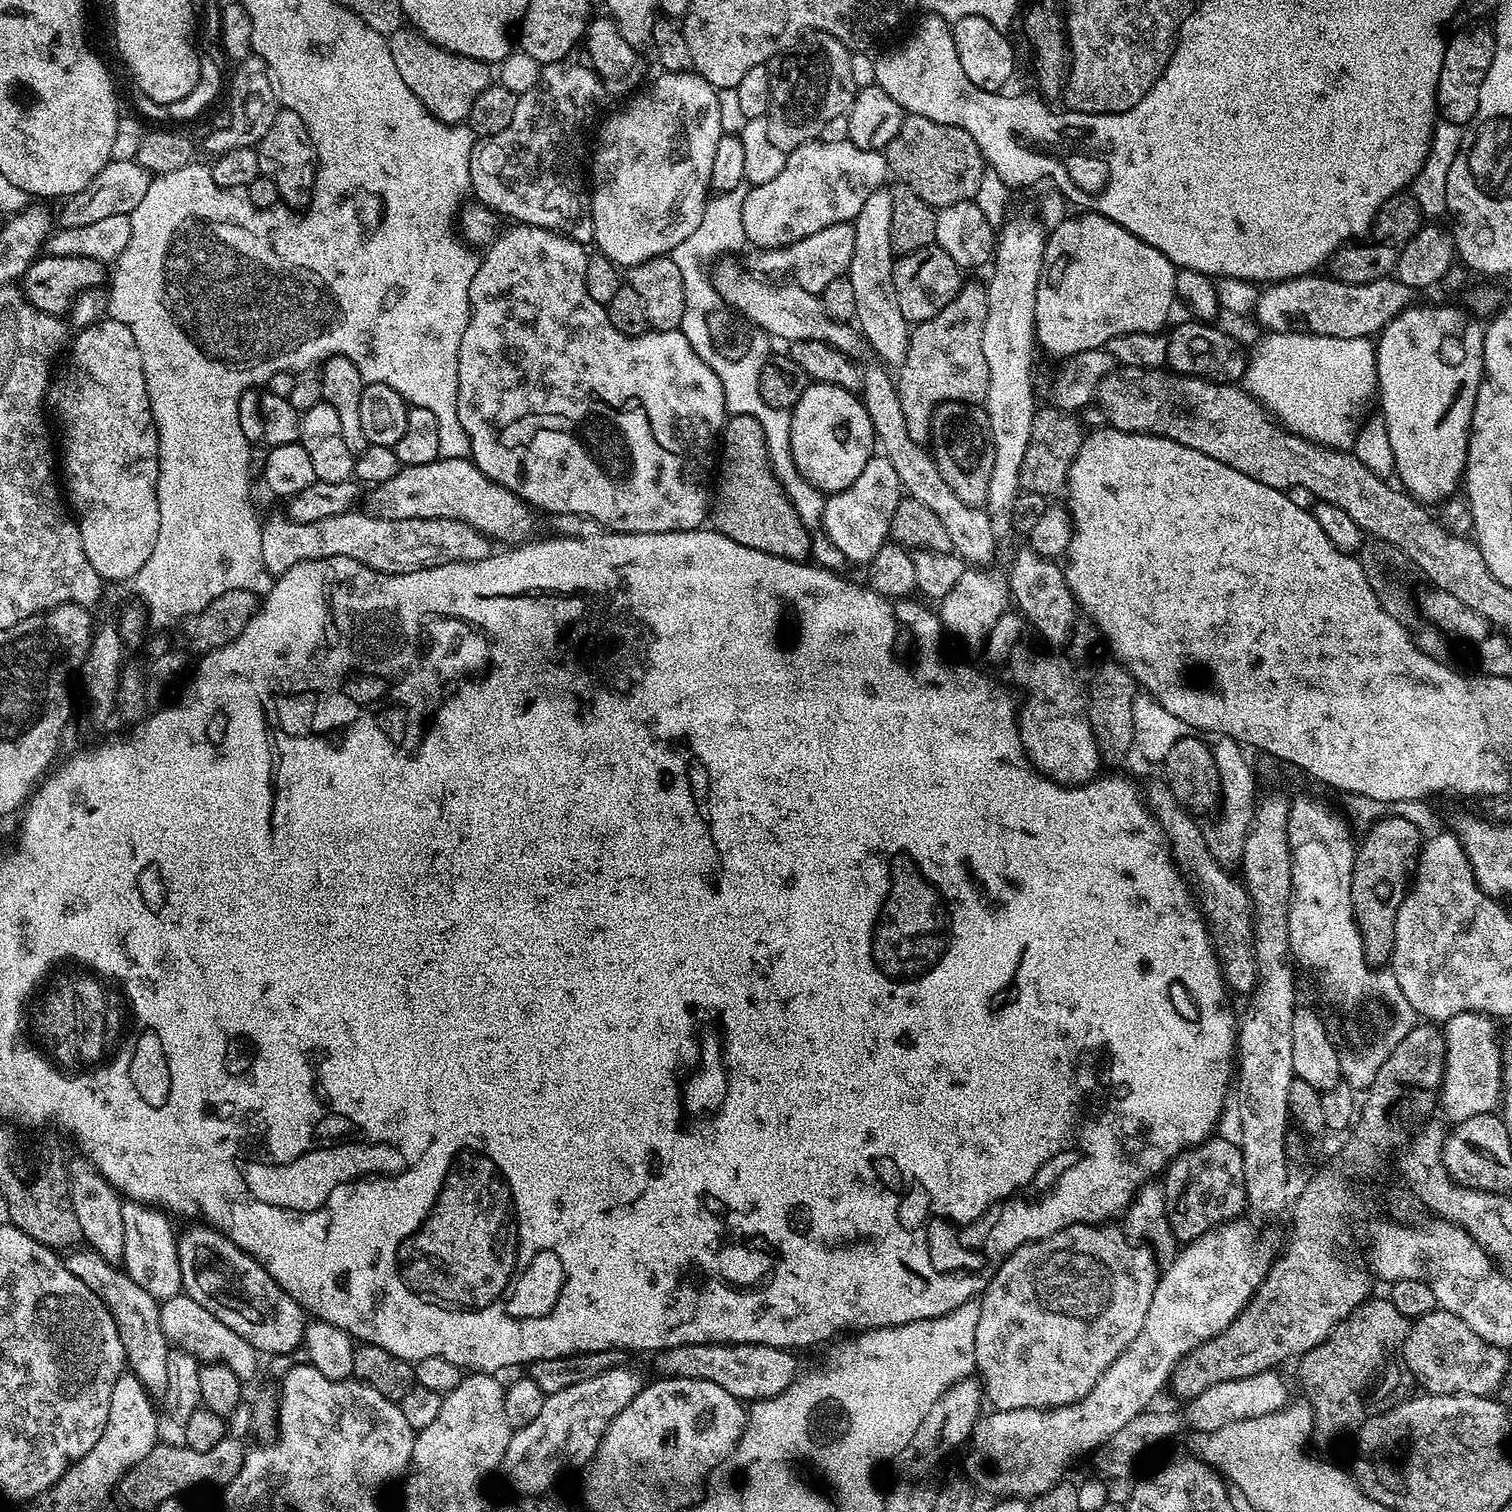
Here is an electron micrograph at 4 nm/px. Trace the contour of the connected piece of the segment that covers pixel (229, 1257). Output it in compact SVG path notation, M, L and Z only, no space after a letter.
M193 1223L193 1228L188 1228L183 1233L179 1233L176 1245L178 1246L178 1262L180 1263L180 1273L182 1274L183 1295L194 1298L194 1302L198 1302L198 1306L210 1310L210 1314L214 1314L214 1318L218 1318L218 1322L222 1322L222 1326L230 1326L230 1330L234 1330L234 1334L238 1334L242 1338L246 1338L246 1342L250 1342L250 1346L256 1348L257 1353L273 1352L276 1356L284 1356L287 1352L292 1352L301 1347L304 1342L304 1329L306 1325L306 1313L298 1302L294 1302L294 1298L290 1298L290 1294L286 1294L286 1290L282 1290L278 1286L278 1282L274 1282L274 1278L270 1278L270 1274L259 1262L250 1254L246 1254L237 1244L230 1242L230 1238L223 1236L221 1232L217 1232L215 1228L205 1226L203 1223Z

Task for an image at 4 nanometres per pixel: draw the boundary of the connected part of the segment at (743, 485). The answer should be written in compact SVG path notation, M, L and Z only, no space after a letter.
M731 415L725 421L720 442L722 464L710 500L713 529L739 545L785 560L805 561L812 536L772 471L761 423L752 415Z

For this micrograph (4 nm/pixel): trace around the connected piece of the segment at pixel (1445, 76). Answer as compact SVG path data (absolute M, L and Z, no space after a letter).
M1476 22L1461 27L1460 33L1445 43L1442 70L1436 87L1436 111L1440 120L1465 126L1472 123L1478 110L1478 90L1482 90L1482 78L1486 78L1486 70L1490 70L1490 62L1494 62L1496 49L1496 33L1485 24Z

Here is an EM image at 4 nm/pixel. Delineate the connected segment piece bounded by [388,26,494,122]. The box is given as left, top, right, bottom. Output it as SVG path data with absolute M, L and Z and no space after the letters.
M411 26L399 28L388 37L394 67L402 74L402 82L414 90L416 97L428 107L429 112L449 122L467 121L474 98L494 82L494 72L482 60L460 56L446 50Z

